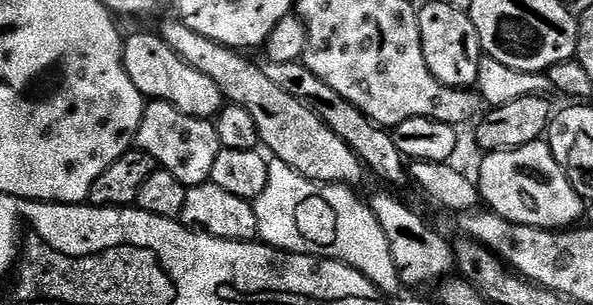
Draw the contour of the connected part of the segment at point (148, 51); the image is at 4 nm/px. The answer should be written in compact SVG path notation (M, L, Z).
M156 32L133 33L124 38L121 58L125 64L131 83L142 97L155 101L166 101L192 117L216 118L223 108L223 98L219 87L203 71L195 71Z

